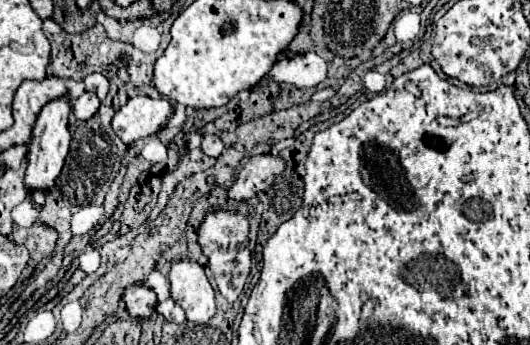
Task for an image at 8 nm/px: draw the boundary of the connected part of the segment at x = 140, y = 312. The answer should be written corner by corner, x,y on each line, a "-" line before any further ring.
134,284
124,290
124,302
126,310
132,318
148,318
156,308
156,294
150,288
144,288
142,284

